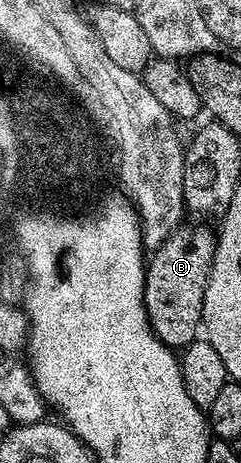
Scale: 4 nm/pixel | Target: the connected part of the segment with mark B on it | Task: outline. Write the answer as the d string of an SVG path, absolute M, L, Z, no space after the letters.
M204 227L177 228L149 258L144 281L144 308L153 334L168 347L183 349L193 342L201 330L202 302L206 281L213 261L217 236Z

